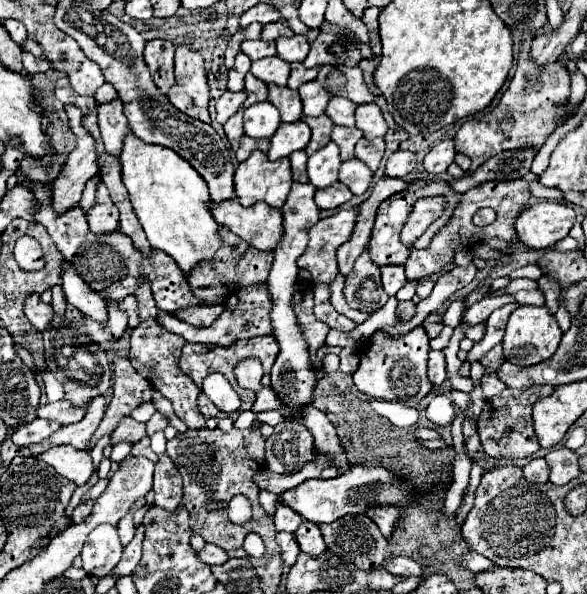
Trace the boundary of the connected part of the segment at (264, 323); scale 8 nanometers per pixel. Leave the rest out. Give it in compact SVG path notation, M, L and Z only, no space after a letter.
M260 285L260 287L246 287L246 289L234 291L224 303L224 313L210 327L194 327L194 325L182 323L172 313L166 313L166 311L158 311L156 321L160 321L166 331L182 335L186 341L228 347L232 343L236 343L238 339L250 339L250 337L256 337L256 335L272 335L270 309L272 309L272 301L268 297L268 287Z

